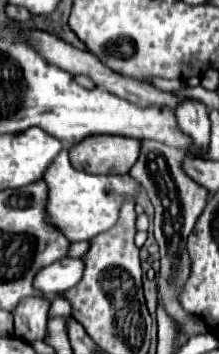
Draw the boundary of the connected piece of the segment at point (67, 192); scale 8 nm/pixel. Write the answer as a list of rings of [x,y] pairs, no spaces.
[[[64,148],[58,156],[56,162],[48,168],[48,174],[44,174],[44,180],[48,182],[48,216],[52,218],[54,226],[60,226],[64,230],[64,236],[70,238],[70,242],[80,242],[80,240],[92,240],[94,236],[110,230],[120,216],[120,208],[126,200],[138,198],[140,192],[140,182],[132,178],[130,174],[122,176],[94,176],[86,174],[84,170],[76,170],[70,162],[68,148]]]

